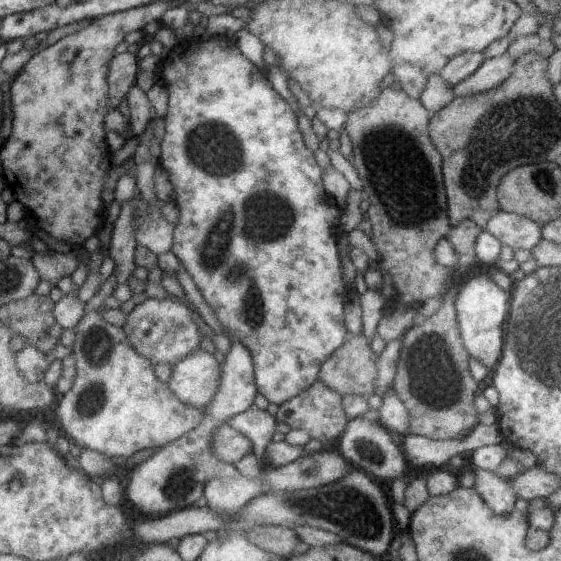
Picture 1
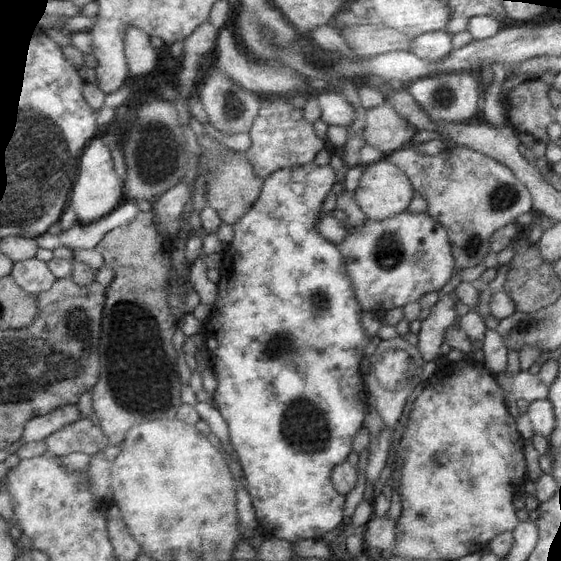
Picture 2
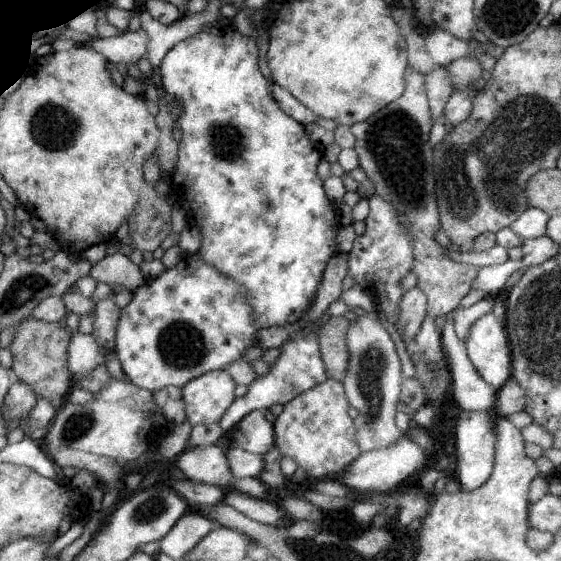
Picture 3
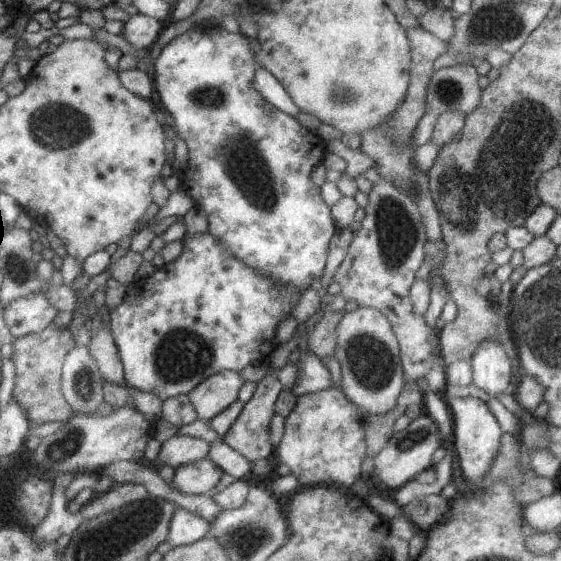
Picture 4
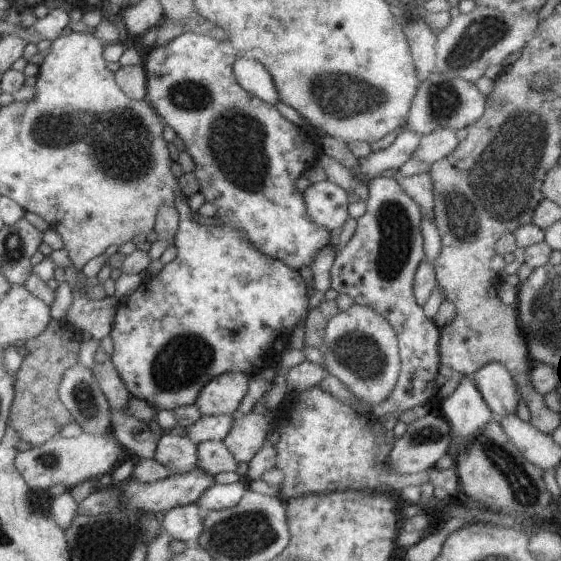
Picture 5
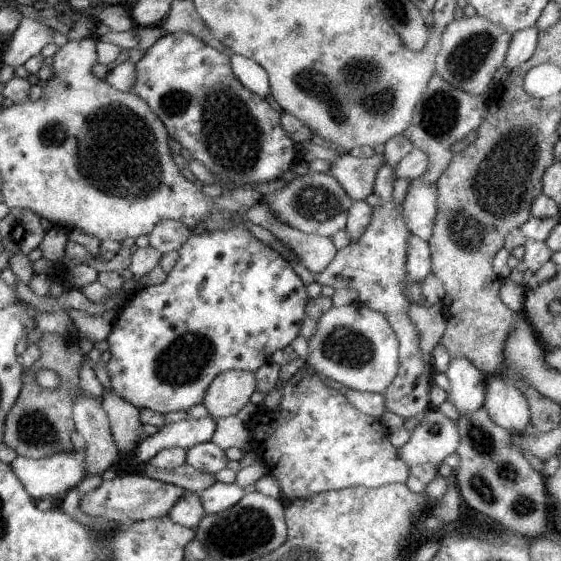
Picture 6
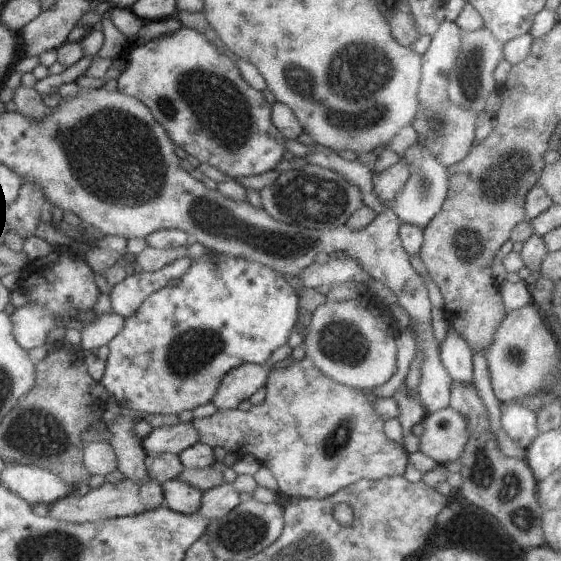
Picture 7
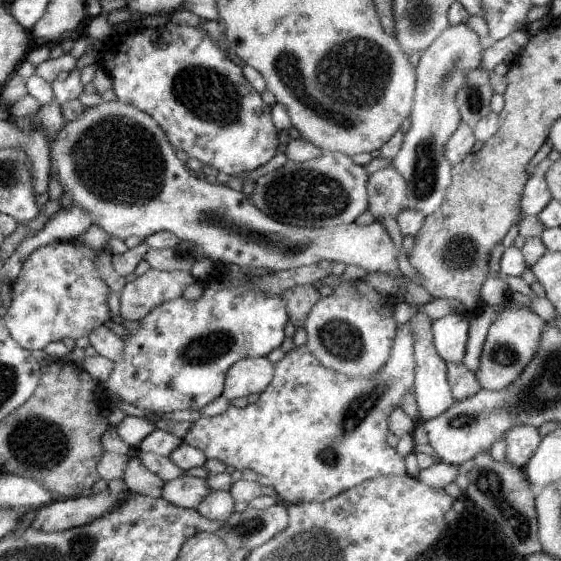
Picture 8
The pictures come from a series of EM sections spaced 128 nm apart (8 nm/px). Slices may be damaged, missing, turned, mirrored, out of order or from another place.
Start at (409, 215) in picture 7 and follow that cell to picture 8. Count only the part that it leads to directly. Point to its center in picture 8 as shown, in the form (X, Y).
(434, 113)

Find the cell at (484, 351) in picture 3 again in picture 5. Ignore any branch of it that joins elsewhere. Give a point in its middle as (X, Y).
(495, 383)

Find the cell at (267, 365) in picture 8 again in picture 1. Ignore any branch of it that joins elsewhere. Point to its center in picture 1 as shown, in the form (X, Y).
(194, 380)

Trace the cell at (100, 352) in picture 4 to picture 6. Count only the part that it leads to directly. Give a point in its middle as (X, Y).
(123, 418)

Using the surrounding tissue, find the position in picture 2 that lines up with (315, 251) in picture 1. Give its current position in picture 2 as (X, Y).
(240, 301)

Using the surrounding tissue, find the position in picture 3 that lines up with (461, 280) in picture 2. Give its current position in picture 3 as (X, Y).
(105, 324)

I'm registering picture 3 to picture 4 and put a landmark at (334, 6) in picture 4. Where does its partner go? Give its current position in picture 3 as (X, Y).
(334, 6)

